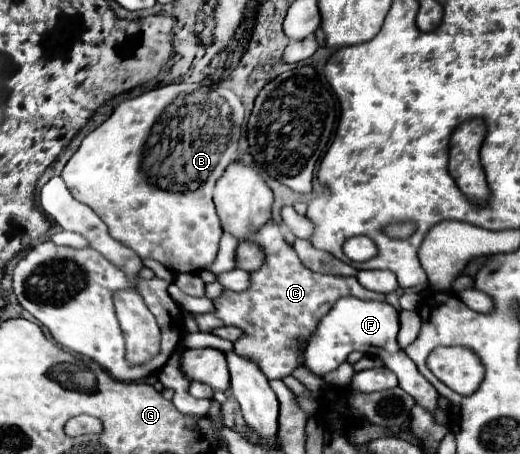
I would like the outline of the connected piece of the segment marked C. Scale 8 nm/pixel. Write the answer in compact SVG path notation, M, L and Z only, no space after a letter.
M268 222L262 230L258 230L252 242L260 244L266 252L262 268L252 272L252 286L246 292L226 290L214 302L214 314L196 314L196 320L202 332L212 332L222 326L242 328L244 338L234 344L236 354L258 364L258 368L268 380L284 378L300 366L300 340L310 338L320 318L332 308L332 304L340 296L358 296L362 300L386 300L384 294L366 290L356 276L330 276L306 268L294 248L284 240L276 222Z

